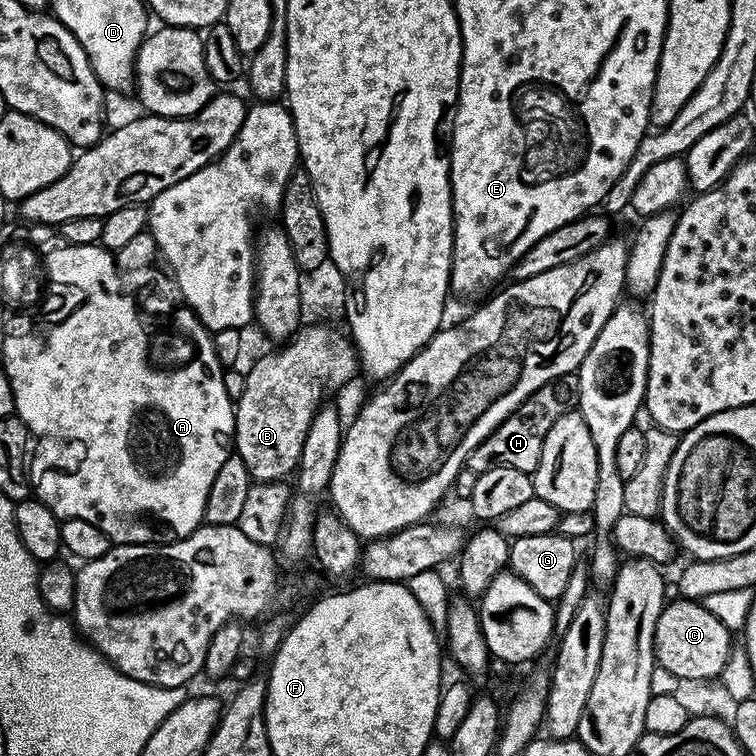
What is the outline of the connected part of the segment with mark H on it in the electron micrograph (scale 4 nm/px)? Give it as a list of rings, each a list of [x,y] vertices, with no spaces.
[[[578,375],[559,376],[556,380],[546,382],[546,386],[534,390],[534,394],[530,394],[530,398],[523,400],[516,412],[511,412],[484,441],[470,453],[466,465],[467,471],[470,470],[472,474],[479,474],[490,470],[494,466],[514,466],[514,470],[522,470],[529,474],[535,472],[538,466],[538,458],[542,458],[542,446],[546,442],[546,434],[550,434],[550,426],[554,426],[554,422],[558,422],[558,418],[562,418],[568,412],[573,411],[579,403]]]

